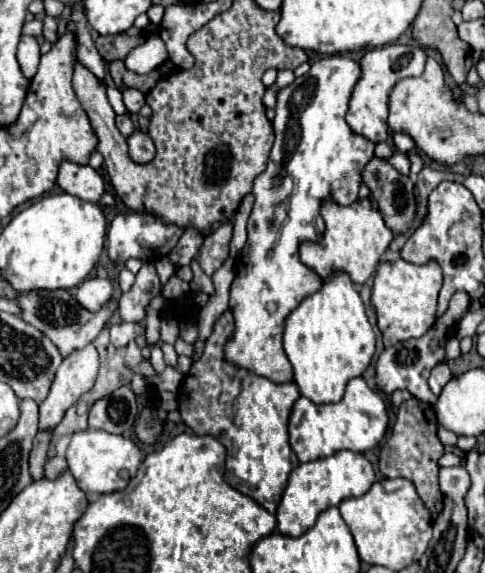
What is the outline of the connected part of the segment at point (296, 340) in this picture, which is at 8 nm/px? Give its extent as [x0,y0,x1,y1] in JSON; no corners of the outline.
[284,272,376,404]

